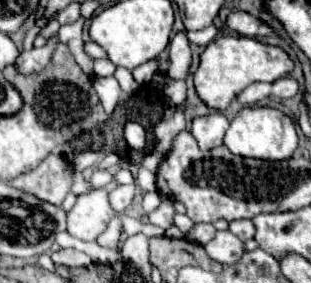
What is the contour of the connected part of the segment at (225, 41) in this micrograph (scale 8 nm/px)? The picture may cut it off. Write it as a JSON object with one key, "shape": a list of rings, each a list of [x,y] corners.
{"shape":[[[216,36],[206,50],[200,54],[200,64],[194,72],[194,88],[198,98],[214,110],[226,110],[230,102],[254,82],[272,82],[278,80],[294,68],[290,56],[278,48],[268,46],[246,36]]]}

